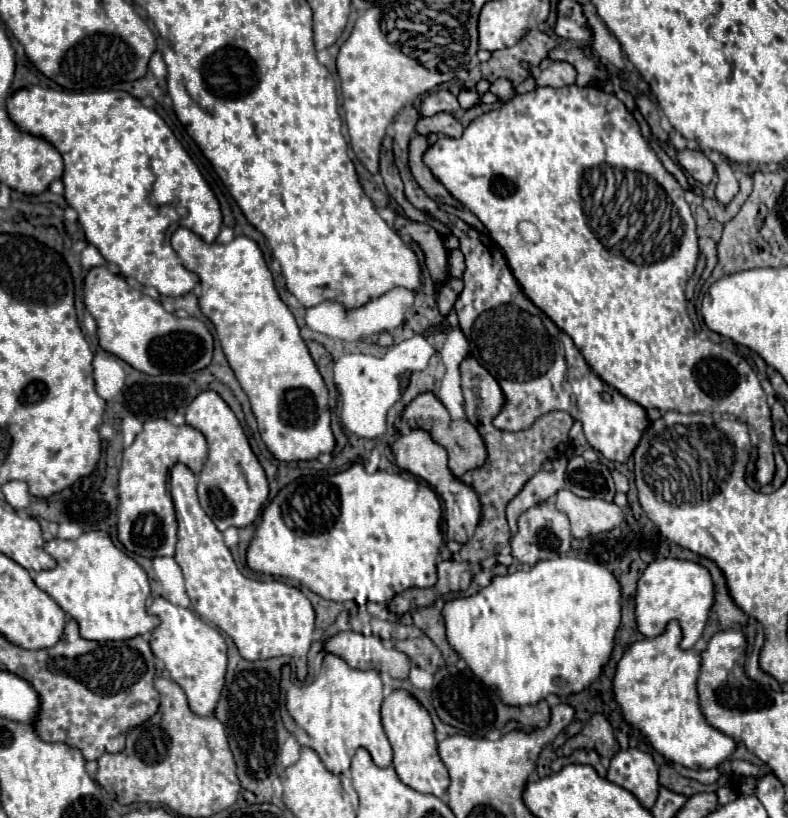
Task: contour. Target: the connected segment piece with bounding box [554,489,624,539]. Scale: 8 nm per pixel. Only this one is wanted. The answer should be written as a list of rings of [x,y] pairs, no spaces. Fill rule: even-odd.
[[[568,489],[556,493],[554,505],[568,515],[572,537],[576,539],[586,539],[590,535],[610,531],[624,519],[622,509],[616,503],[604,503],[602,499],[580,499]]]

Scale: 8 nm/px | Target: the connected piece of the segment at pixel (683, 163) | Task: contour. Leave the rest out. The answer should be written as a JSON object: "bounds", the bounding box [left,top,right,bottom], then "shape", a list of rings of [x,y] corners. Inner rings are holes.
{"bounds":[676,149,716,185],"shape":[[[700,149],[676,151],[676,159],[684,171],[688,171],[696,181],[700,181],[704,185],[708,185],[716,177],[714,165],[710,163],[710,159]]]}

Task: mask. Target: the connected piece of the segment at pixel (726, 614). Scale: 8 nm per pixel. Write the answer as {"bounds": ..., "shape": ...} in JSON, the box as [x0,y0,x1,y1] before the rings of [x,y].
{"bounds":[682,549,748,627],"shape":[[[682,549],[682,559],[698,561],[700,565],[708,567],[708,571],[712,571],[712,579],[716,583],[716,607],[714,607],[714,613],[718,613],[720,625],[722,627],[740,627],[740,625],[744,625],[748,621],[748,615],[732,601],[732,597],[728,593],[728,587],[726,587],[726,579],[722,575],[722,571],[718,571],[716,563],[712,563],[706,557],[698,557],[696,553],[692,553],[688,549]]]}

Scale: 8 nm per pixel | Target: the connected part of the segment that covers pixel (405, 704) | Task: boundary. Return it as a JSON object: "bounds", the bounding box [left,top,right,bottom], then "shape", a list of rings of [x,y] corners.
{"bounds":[382,689,450,797],"shape":[[[398,689],[392,691],[382,703],[382,725],[394,749],[394,769],[400,781],[420,793],[442,797],[450,785],[450,777],[438,755],[438,741],[434,737],[430,713],[408,691]]]}

